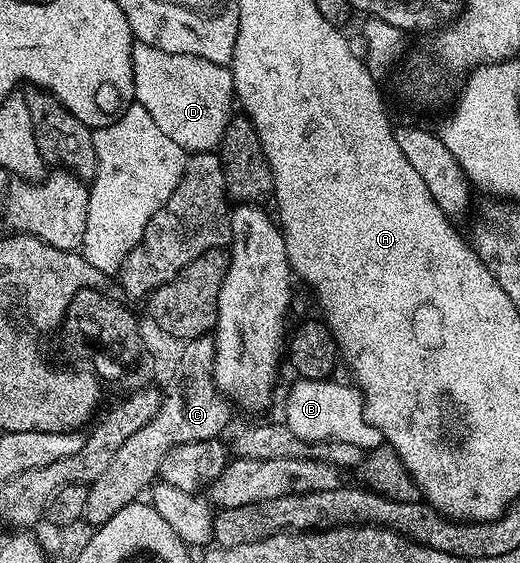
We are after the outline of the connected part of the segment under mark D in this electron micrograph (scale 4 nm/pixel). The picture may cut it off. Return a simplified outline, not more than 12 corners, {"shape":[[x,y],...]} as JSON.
{"shape":[[131,45],[135,100],[188,154],[218,149],[230,67]]}

